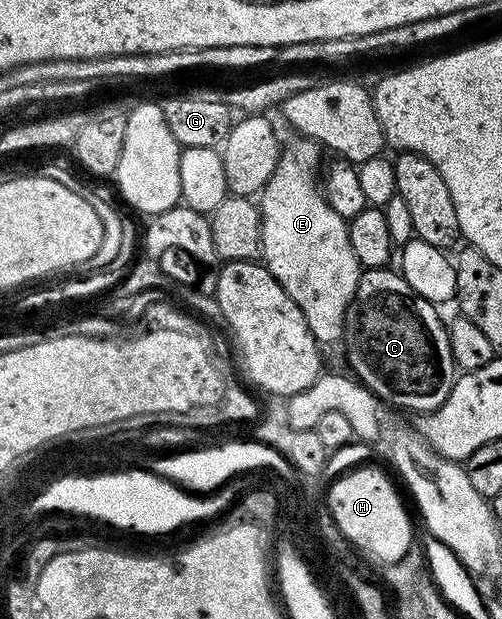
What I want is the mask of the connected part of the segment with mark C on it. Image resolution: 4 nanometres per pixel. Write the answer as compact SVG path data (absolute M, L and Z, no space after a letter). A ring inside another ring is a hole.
M392 268L365 269L361 274L355 295L349 304L347 328L343 346L349 352L352 374L366 385L382 402L390 401L401 409L414 409L414 414L424 415L435 411L445 402L455 380L455 366L446 322L441 321L438 306L419 295Z

